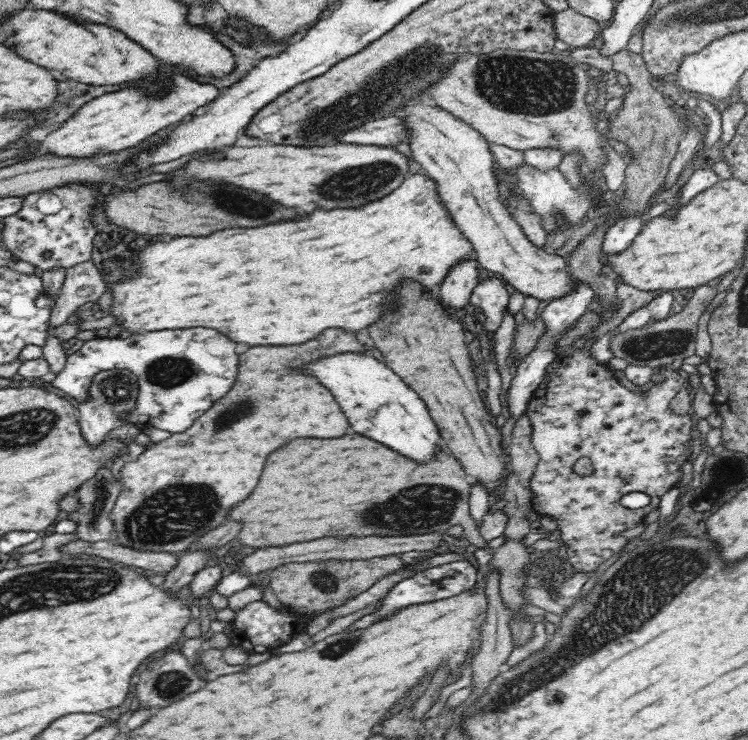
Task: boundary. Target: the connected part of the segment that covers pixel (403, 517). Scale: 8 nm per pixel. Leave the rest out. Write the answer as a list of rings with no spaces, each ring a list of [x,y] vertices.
[[[342,436],[342,438],[298,438],[286,446],[282,446],[280,450],[272,452],[266,460],[262,478],[256,486],[256,490],[238,506],[234,506],[230,510],[228,520],[236,520],[242,524],[242,528],[238,531],[237,537],[243,546],[250,548],[264,548],[264,547],[280,547],[295,542],[306,542],[306,540],[316,540],[316,538],[324,538],[324,536],[332,536],[332,538],[346,538],[346,536],[356,536],[356,538],[364,538],[364,536],[414,536],[414,534],[428,534],[428,532],[443,532],[450,526],[461,526],[463,528],[463,536],[470,541],[471,544],[478,549],[484,549],[486,544],[484,538],[479,532],[476,520],[470,514],[468,497],[470,496],[470,489],[472,484],[468,484],[466,480],[467,474],[461,465],[461,462],[452,454],[442,451],[438,458],[433,459],[434,462],[430,464],[416,464],[410,462],[408,458],[402,458],[400,454],[394,454],[392,450],[386,450],[386,446],[382,446],[380,442],[374,442],[366,436]]]

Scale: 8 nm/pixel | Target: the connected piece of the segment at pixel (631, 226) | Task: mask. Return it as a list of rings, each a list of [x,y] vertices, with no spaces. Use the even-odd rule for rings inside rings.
[[[648,204],[642,214],[634,214],[634,216],[620,218],[618,222],[614,222],[614,224],[608,228],[608,232],[604,234],[603,252],[605,252],[605,254],[620,254],[620,252],[624,252],[624,250],[632,244],[632,241],[636,238],[636,234],[638,234],[644,226],[640,222],[640,217],[650,209],[651,204]]]

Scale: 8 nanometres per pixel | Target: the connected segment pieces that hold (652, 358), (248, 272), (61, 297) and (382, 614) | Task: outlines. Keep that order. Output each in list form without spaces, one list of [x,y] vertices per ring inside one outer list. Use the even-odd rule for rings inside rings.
[[[716,282],[696,287],[693,296],[686,304],[684,310],[672,316],[671,320],[656,320],[652,324],[628,329],[626,332],[613,337],[610,345],[614,356],[625,360],[628,365],[650,366],[650,368],[654,369],[657,366],[670,366],[675,362],[682,362],[684,359],[694,355],[696,353],[698,319],[718,293]]]
[[[424,172],[409,175],[404,184],[388,194],[386,198],[380,198],[378,202],[370,202],[362,208],[350,208],[350,210],[316,210],[314,214],[294,220],[294,222],[280,222],[270,226],[258,226],[250,230],[222,230],[216,234],[210,234],[206,238],[174,238],[172,242],[156,242],[148,248],[142,248],[138,256],[132,256],[130,262],[134,266],[134,274],[122,282],[114,282],[110,285],[112,303],[109,314],[114,316],[116,324],[120,324],[123,335],[140,334],[154,330],[174,330],[186,328],[186,326],[206,326],[214,328],[222,334],[226,334],[234,342],[244,342],[250,346],[290,346],[290,344],[302,344],[306,340],[316,338],[326,328],[344,329],[344,331],[356,333],[362,328],[370,326],[373,322],[382,318],[382,302],[390,296],[390,290],[396,286],[402,278],[414,278],[420,282],[426,290],[432,290],[436,284],[440,284],[446,276],[446,272],[464,258],[474,259],[474,252],[470,242],[462,238],[454,222],[450,220],[444,206],[436,200],[437,184]]]
[[[92,257],[86,262],[78,262],[65,273],[65,281],[51,308],[50,327],[66,324],[73,312],[87,302],[97,301],[107,289]]]
[[[473,559],[464,561],[455,561],[439,565],[420,571],[407,579],[403,579],[394,585],[389,593],[381,600],[381,606],[373,614],[366,614],[360,620],[356,620],[349,626],[349,630],[360,630],[360,628],[368,628],[370,624],[374,624],[376,620],[382,621],[392,616],[394,612],[406,608],[406,606],[414,606],[414,604],[424,604],[424,602],[434,602],[434,600],[442,600],[442,598],[450,598],[471,590],[477,586],[477,578],[480,578],[480,573],[477,564]]]

